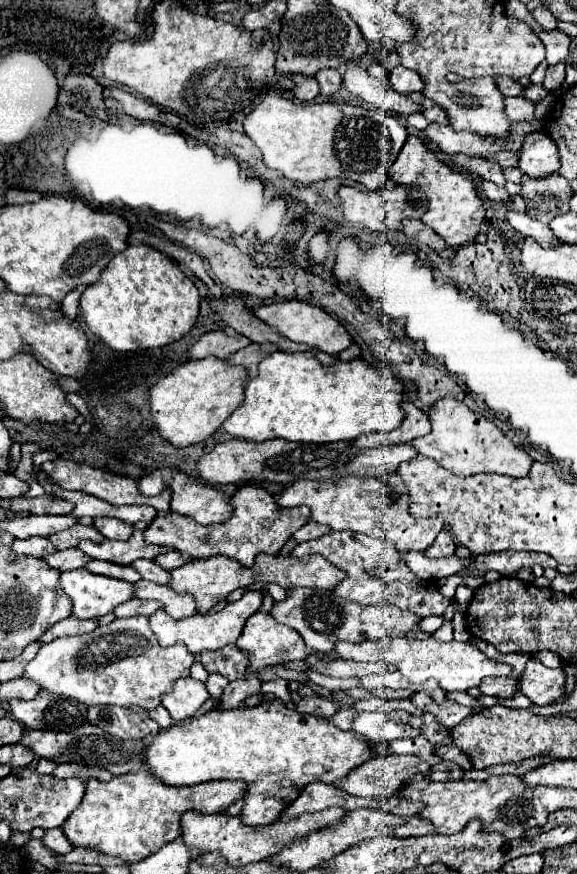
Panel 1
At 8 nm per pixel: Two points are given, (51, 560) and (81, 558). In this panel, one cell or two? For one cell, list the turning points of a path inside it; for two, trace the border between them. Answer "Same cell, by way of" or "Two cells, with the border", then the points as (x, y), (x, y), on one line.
Same cell, by way of (75, 555)

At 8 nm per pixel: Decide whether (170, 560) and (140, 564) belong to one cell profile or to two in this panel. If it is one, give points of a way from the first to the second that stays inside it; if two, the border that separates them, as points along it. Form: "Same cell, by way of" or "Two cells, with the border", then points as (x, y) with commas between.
Two cells, with the border (154, 560), (154, 562), (157, 563), (159, 567), (162, 567), (164, 570), (170, 572)

